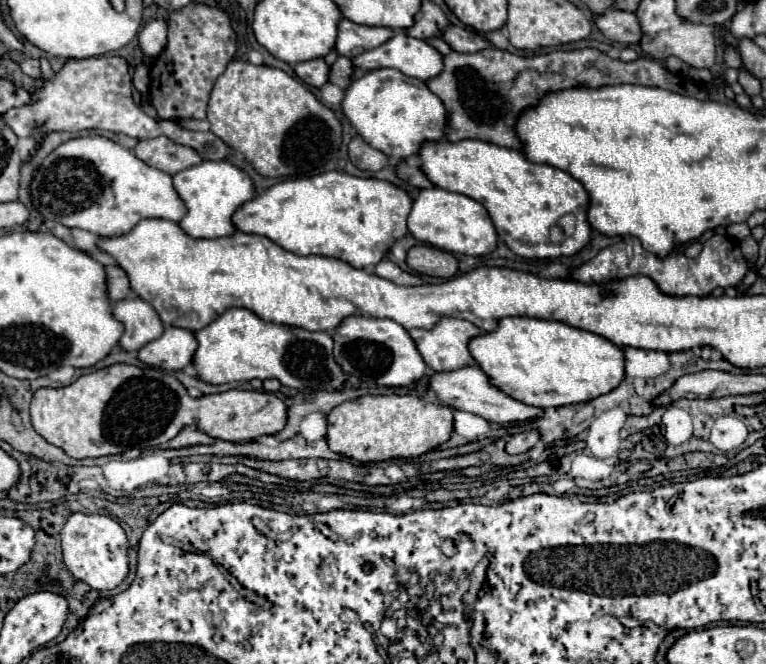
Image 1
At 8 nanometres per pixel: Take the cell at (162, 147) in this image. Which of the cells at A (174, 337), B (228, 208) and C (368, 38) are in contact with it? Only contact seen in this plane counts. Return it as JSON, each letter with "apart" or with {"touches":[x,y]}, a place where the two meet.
{"A":"apart","B":{"touches":[187,168]},"C":"apart"}

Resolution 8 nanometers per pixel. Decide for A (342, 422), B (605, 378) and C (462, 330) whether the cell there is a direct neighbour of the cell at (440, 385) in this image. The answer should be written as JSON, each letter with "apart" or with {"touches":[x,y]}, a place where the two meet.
{"A":{"touches":[444,403]},"B":{"touches":[505,392]},"C":{"touches":[456,369]}}

